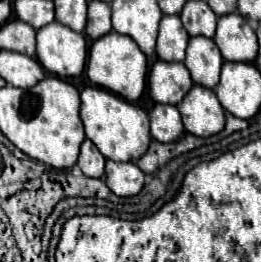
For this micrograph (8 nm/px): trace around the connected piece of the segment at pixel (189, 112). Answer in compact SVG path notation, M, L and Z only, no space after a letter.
M193 84L185 98L177 104L185 130L193 136L213 136L225 126L225 110L213 90Z

